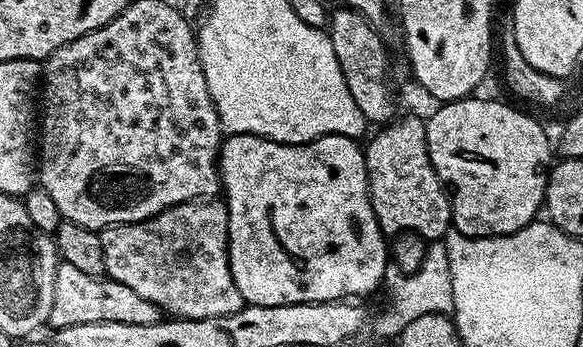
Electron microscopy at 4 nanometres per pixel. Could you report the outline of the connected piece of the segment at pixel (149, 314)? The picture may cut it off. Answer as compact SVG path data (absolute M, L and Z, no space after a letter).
M59 262L56 269L56 297L52 299L52 313L49 326L57 329L68 325L88 325L96 321L121 321L124 325L152 325L160 323L164 312L152 301L144 301L140 293L120 285L120 281L80 273L76 265Z

